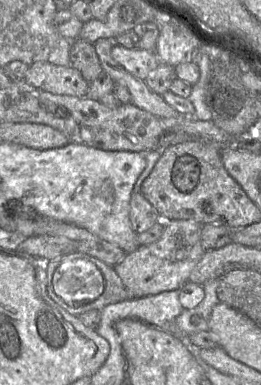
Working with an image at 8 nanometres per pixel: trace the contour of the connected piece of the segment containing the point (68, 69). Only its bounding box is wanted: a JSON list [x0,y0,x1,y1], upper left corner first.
[23,62,89,97]

